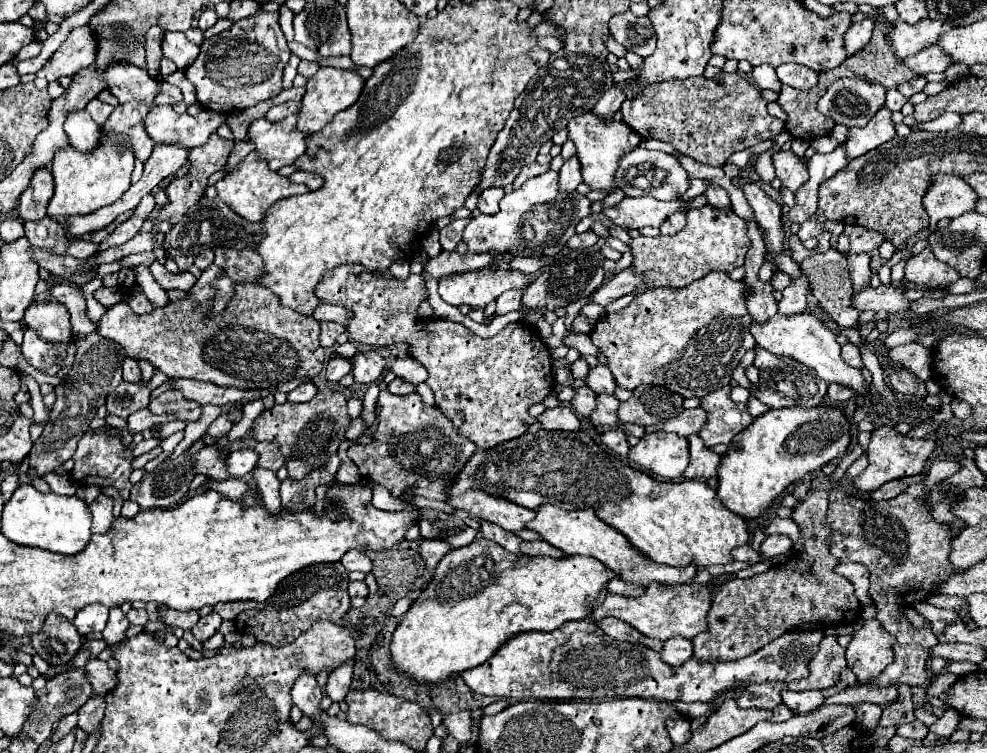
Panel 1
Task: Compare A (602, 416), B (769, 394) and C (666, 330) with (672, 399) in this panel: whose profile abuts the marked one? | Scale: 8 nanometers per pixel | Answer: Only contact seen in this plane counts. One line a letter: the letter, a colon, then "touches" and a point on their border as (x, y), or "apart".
A: touches (616, 412)
B: apart
C: touches (662, 386)

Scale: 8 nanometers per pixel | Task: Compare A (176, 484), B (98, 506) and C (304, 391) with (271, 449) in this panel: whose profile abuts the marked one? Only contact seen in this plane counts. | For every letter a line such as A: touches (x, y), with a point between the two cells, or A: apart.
A: apart
B: apart
C: apart

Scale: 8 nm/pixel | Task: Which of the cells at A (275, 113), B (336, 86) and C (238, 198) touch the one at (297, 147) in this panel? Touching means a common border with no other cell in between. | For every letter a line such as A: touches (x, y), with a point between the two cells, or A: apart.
A: touches (279, 120)
B: touches (299, 128)
C: touches (266, 162)

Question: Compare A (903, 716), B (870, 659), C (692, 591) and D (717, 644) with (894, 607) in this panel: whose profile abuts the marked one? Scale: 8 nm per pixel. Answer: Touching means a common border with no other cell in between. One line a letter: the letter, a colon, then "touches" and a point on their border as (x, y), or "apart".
A: touches (902, 683)
B: touches (892, 647)
C: apart
D: touches (830, 530)

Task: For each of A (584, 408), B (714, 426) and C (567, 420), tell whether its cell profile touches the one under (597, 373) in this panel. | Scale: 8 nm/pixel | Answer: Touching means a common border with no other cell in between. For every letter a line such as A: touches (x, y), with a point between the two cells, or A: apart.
A: touches (591, 389)
B: apart
C: apart

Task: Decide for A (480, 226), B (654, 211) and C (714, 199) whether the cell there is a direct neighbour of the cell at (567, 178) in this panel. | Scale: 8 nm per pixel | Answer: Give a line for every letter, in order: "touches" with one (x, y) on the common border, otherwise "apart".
A: touches (559, 188)
B: apart
C: apart

